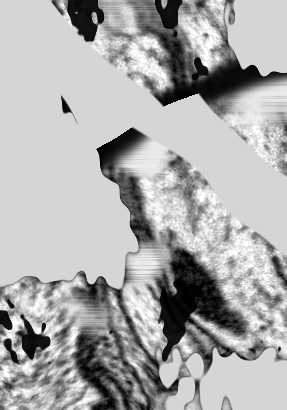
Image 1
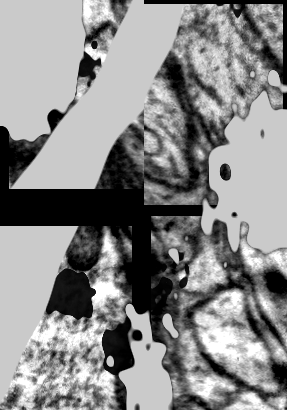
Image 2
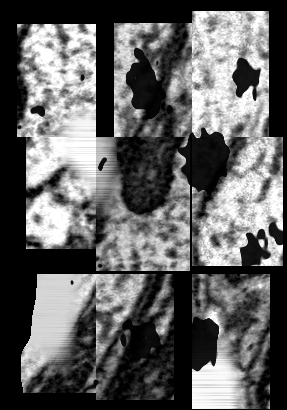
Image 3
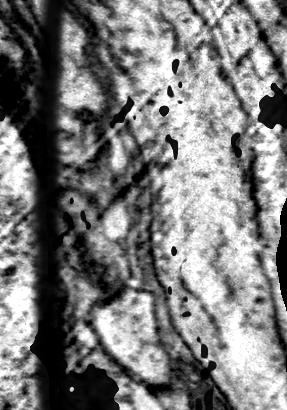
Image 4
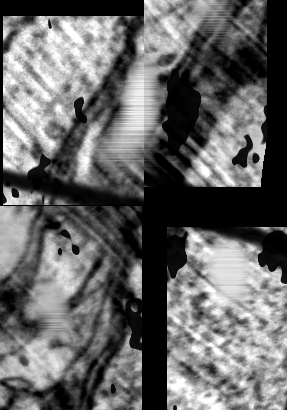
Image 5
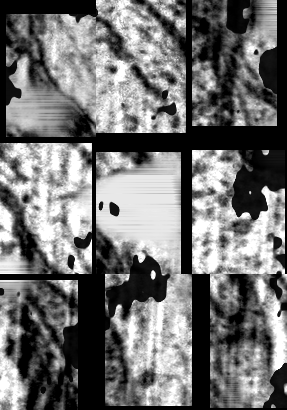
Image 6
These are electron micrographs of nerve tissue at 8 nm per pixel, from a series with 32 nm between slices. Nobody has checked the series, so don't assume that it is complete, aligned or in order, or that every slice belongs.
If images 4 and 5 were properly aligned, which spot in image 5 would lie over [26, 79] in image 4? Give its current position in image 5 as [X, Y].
[221, 60]

